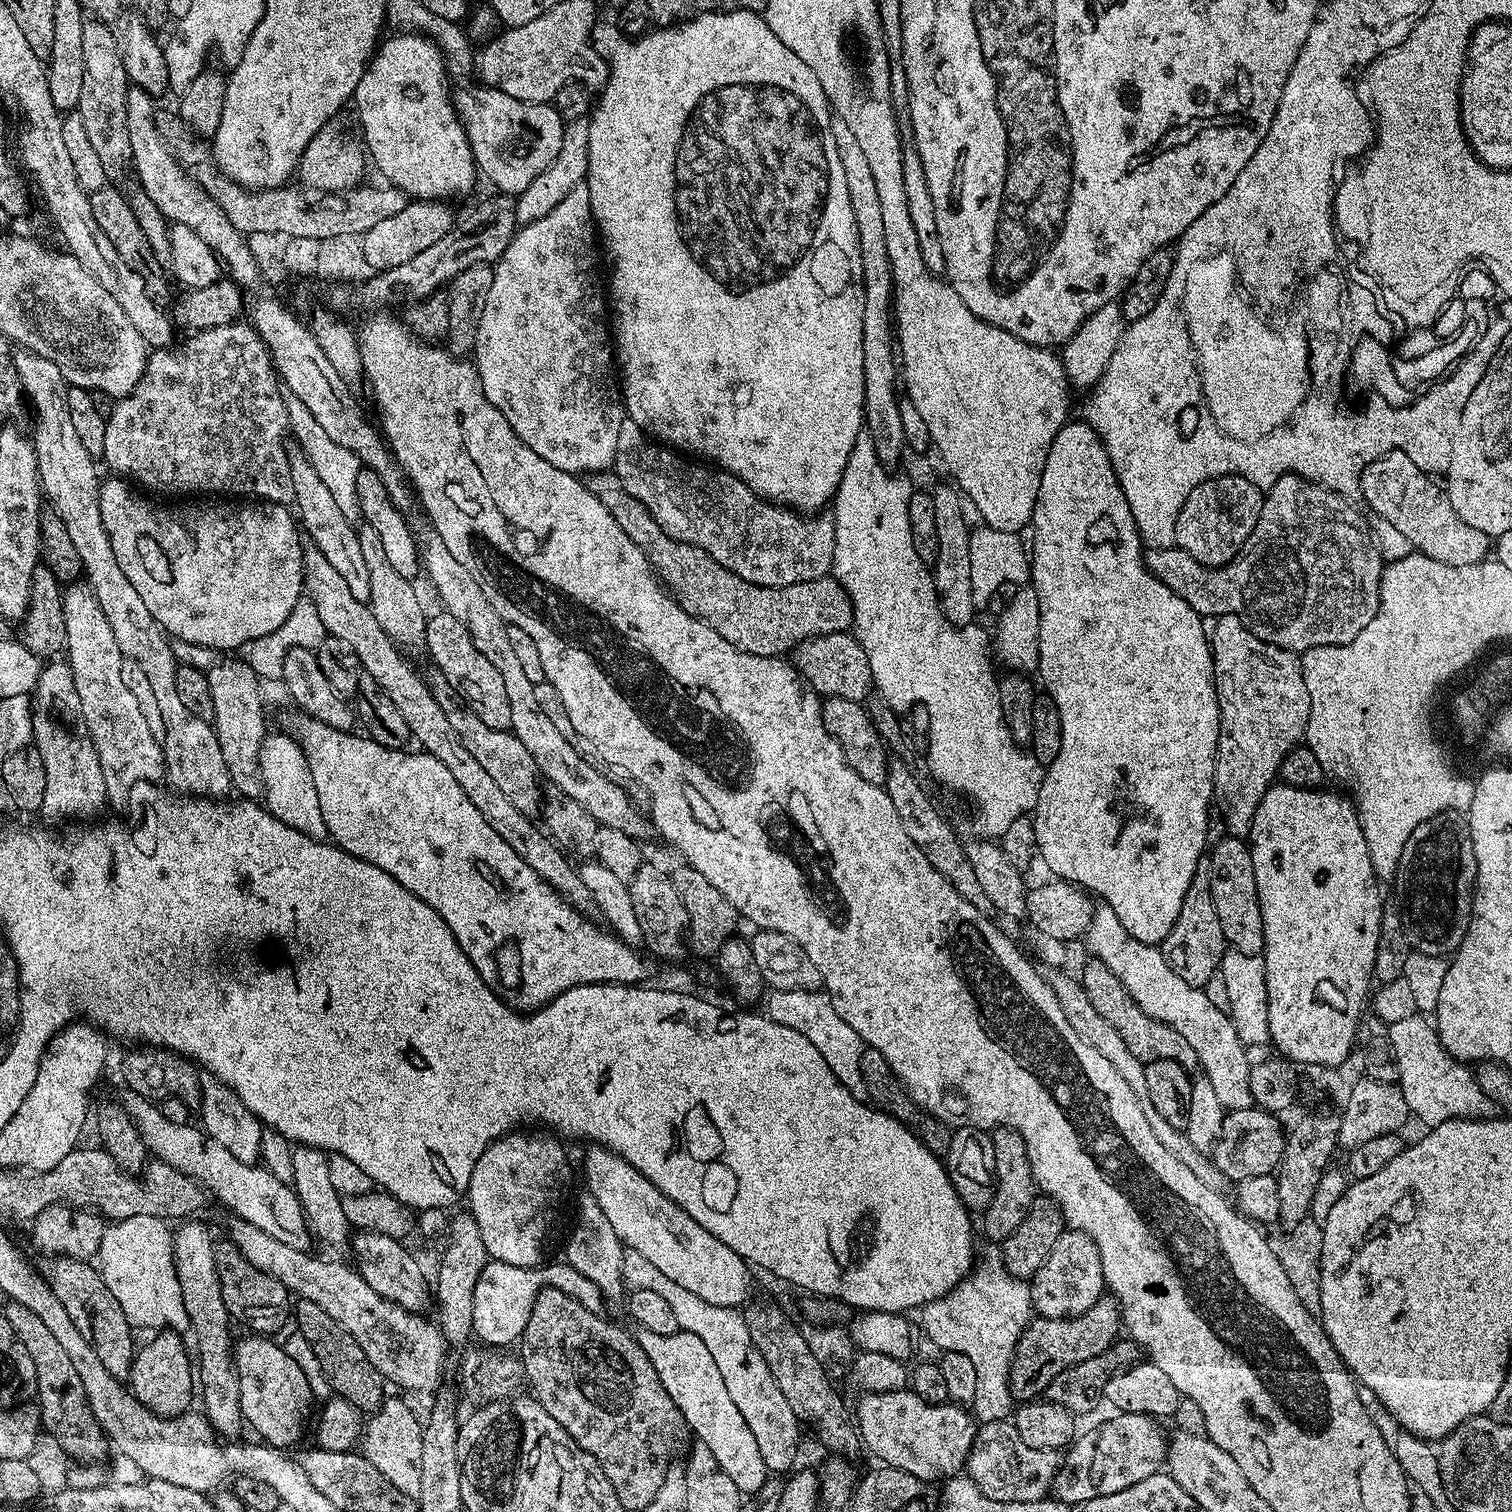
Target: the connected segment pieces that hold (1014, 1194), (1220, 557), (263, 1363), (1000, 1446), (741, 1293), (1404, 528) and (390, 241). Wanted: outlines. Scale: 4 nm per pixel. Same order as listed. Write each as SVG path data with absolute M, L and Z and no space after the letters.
M993 1128L990 1132L994 1142L994 1170L996 1171L996 1189L990 1206L982 1213L984 1232L989 1241L1003 1242L1026 1222L1026 1214L1030 1214L1030 1206L1034 1206L1038 1195L1036 1179L1032 1177L1032 1163L1026 1154L1026 1142L1013 1128Z
M1219 476L1202 482L1189 494L1178 514L1175 547L1211 568L1230 562L1240 554L1246 538L1250 538L1264 497L1259 486L1241 476Z
M248 1334L245 1335L245 1340L237 1339L234 1344L234 1363L236 1366L236 1377L238 1378L238 1386L240 1387L240 1415L242 1417L243 1423L248 1424L257 1432L259 1439L263 1441L264 1444L271 1448L278 1448L281 1450L288 1450L291 1444L296 1444L300 1440L300 1435L304 1432L304 1419L308 1416L308 1407L312 1404L312 1388L308 1385L308 1380L310 1380L309 1373L305 1372L300 1368L298 1362L294 1357L290 1357L285 1352L285 1349L279 1344L276 1345L272 1338L269 1338L264 1334Z
M1007 1419L980 1424L976 1428L976 1440L968 1455L966 1475L994 1502L1038 1502L1051 1493L1052 1483L1062 1463L1059 1451L1043 1452L1026 1446L1018 1438L1015 1423Z
M603 1146L589 1147L589 1152L584 1156L584 1180L588 1183L587 1195L594 1198L594 1202L602 1208L602 1214L606 1214L607 1221L610 1222L614 1234L618 1234L620 1243L625 1249L642 1254L649 1262L654 1262L666 1278L673 1282L678 1282L690 1294L698 1294L702 1302L710 1302L714 1306L723 1308L739 1309L749 1303L748 1295L752 1292L752 1276L749 1265L726 1242L714 1238L708 1230L702 1230L686 1210L682 1210L674 1201L668 1200L666 1194L658 1190L648 1179L642 1175L630 1162L626 1162L616 1152L611 1152L609 1148Z
M1388 452L1382 458L1370 462L1366 470L1360 474L1361 497L1368 499L1368 504L1389 524L1395 535L1401 536L1415 551L1424 556L1434 558L1434 562L1446 562L1446 566L1474 566L1481 564L1490 556L1490 538L1482 534L1482 530L1474 530L1474 526L1466 526L1462 518L1458 518L1458 510L1450 502L1447 491L1435 484L1433 477L1424 472L1406 454L1401 452Z
M413 199L406 210L398 210L398 214L390 214L390 218L382 218L382 222L370 226L370 230L362 236L366 262L370 262L370 266L376 270L383 270L402 266L410 262L414 254L422 254L426 246L438 242L442 234L454 227L454 215L444 204L447 203L443 199Z

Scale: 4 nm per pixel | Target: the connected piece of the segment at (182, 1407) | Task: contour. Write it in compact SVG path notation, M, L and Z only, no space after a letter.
M160 1330L149 1344L139 1345L133 1355L130 1369L130 1391L136 1402L151 1415L157 1417L180 1416L189 1411L194 1388L194 1364L184 1353L184 1344L180 1341L181 1333L176 1330Z

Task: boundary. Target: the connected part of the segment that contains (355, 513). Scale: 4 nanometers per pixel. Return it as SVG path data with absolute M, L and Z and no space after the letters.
M288 394L285 395L284 405L288 408L288 427L294 436L296 434L309 466L316 471L316 476L320 479L321 486L324 487L321 489L334 500L334 505L338 506L338 510L342 510L342 515L346 520L359 521L361 513L355 482L362 467L360 459L346 446L340 446L338 442L334 442L334 438L330 438L330 434L326 434L326 430L318 426L314 414L306 410L306 402Z

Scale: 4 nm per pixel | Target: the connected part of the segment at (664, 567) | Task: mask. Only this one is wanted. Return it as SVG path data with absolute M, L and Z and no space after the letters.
M605 470L591 473L587 477L586 487L595 494L598 502L602 502L602 506L606 506L606 510L610 510L610 514L614 514L618 526L622 526L622 530L626 530L628 537L644 551L644 556L652 564L660 583L679 602L682 610L686 610L686 614L710 625L718 635L726 638L726 642L730 642L730 646L734 646L737 652L755 656L783 657L791 653L792 649L799 646L803 640L812 640L816 636L825 636L835 632L846 632L852 628L852 603L846 590L831 575L781 588L748 584L742 578L738 578L738 574L726 570L726 566L714 562L714 558L710 558L706 550L696 548L692 544L683 544L680 540L671 540L658 526L658 522L654 522L646 506L642 506L638 498L626 494L615 471Z

